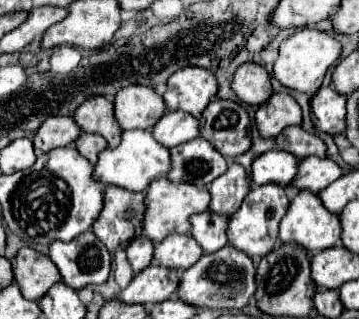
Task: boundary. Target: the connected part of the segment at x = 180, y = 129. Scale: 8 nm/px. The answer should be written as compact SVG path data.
M167 111L151 129L153 137L165 145L181 145L185 141L191 141L193 137L199 135L199 121L191 115L185 115L181 111Z

